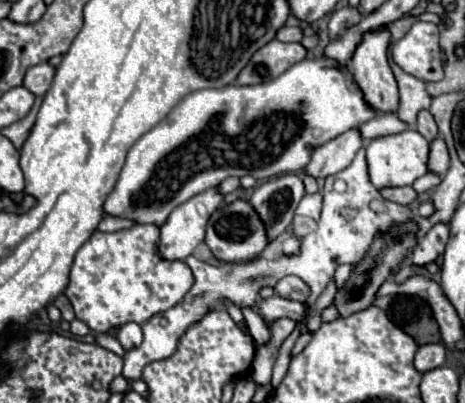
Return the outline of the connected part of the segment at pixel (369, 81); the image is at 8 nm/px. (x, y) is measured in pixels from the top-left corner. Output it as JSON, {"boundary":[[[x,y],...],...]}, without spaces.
{"boundary":[[[378,31],[378,33],[366,33],[362,43],[356,47],[352,61],[350,61],[350,73],[354,75],[354,81],[360,85],[362,93],[364,93],[364,101],[368,101],[368,105],[372,105],[372,109],[382,111],[382,113],[396,113],[398,111],[398,85],[394,79],[394,73],[388,65],[388,43],[390,43],[390,33]]]}

